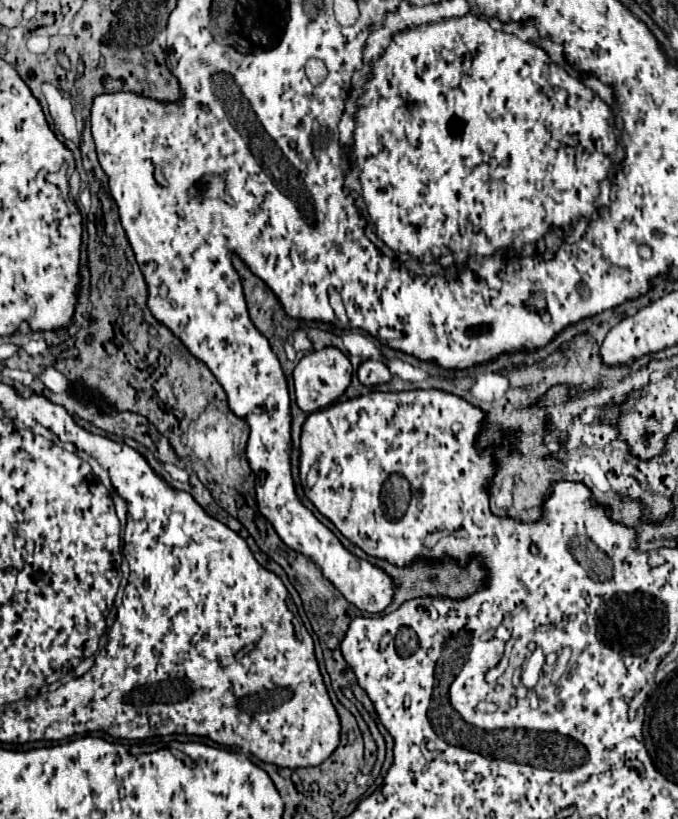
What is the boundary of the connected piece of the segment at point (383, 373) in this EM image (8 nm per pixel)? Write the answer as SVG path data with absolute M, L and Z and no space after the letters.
M365 359L365 361L361 361L361 365L357 369L357 375L359 375L359 381L365 387L383 385L383 383L391 381L391 373L389 373L387 365L383 361L377 361L377 359Z

